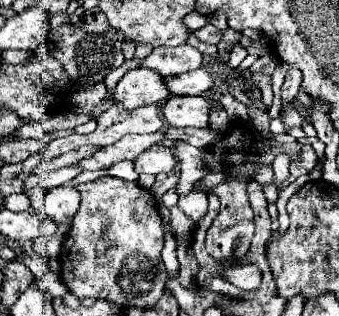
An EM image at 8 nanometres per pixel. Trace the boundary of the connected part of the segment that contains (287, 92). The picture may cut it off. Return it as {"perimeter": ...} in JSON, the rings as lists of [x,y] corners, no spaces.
{"perimeter":[[[291,67],[289,71],[287,71],[287,77],[285,77],[285,83],[283,83],[283,87],[281,87],[281,97],[283,97],[283,101],[293,101],[295,97],[297,97],[297,91],[299,91],[299,87],[301,87],[301,71],[297,69],[297,67]]]}

